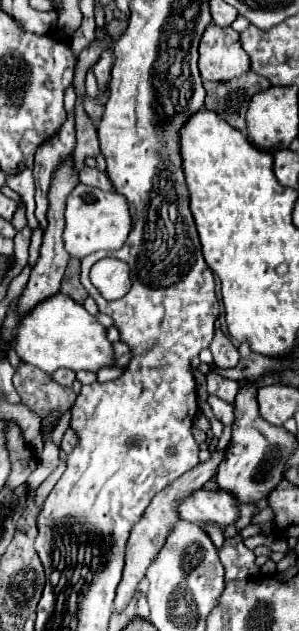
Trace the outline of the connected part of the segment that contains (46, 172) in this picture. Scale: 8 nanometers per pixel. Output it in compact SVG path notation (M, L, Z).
M69 116L63 128L59 130L59 134L47 140L47 144L43 144L43 148L39 148L39 152L35 154L35 168L33 168L35 186L37 186L35 216L41 224L41 230L47 228L47 206L49 206L47 194L49 194L53 174L59 168L61 160L71 156L73 148L75 148L75 122L73 122L73 116Z

